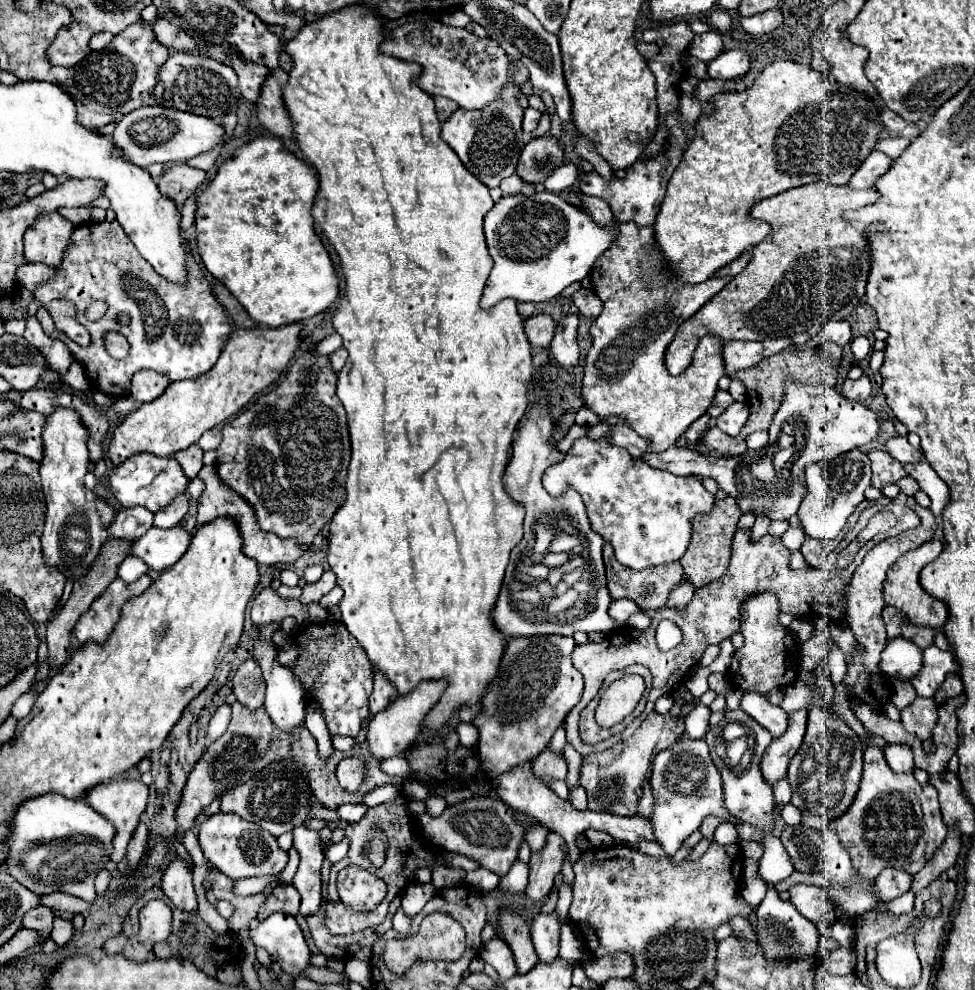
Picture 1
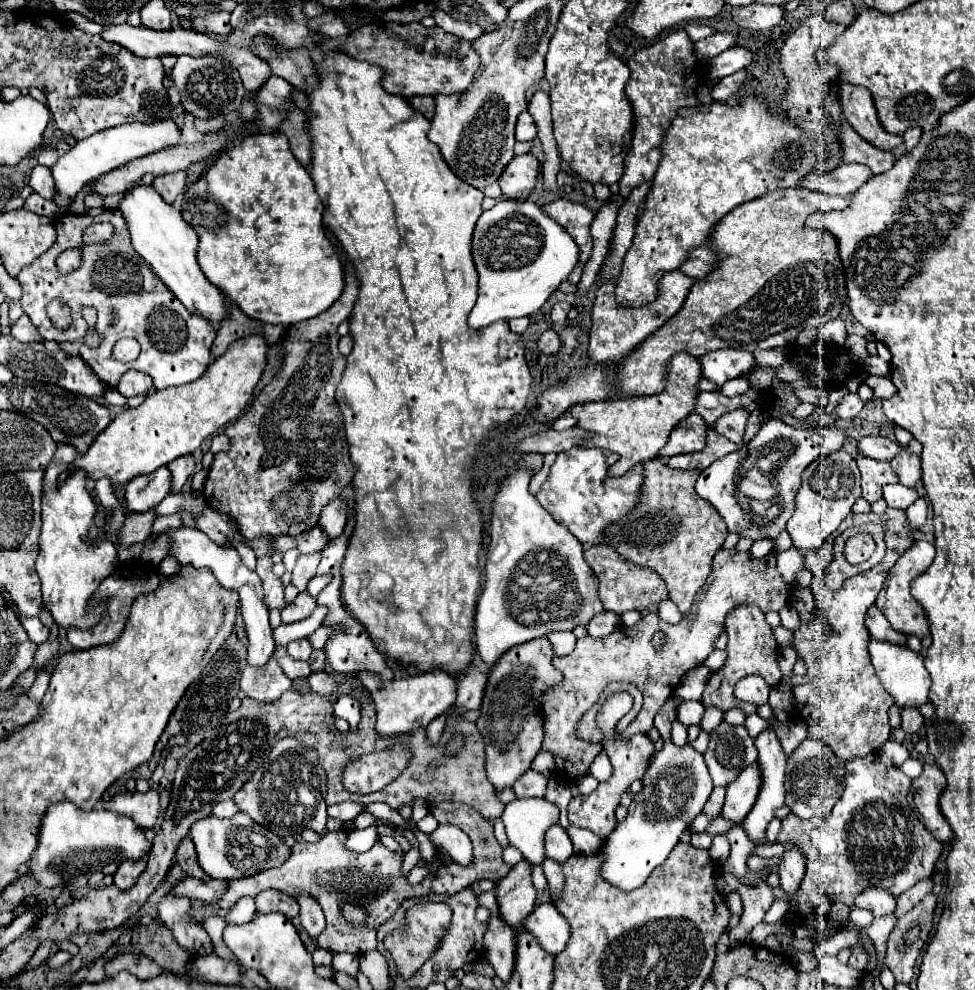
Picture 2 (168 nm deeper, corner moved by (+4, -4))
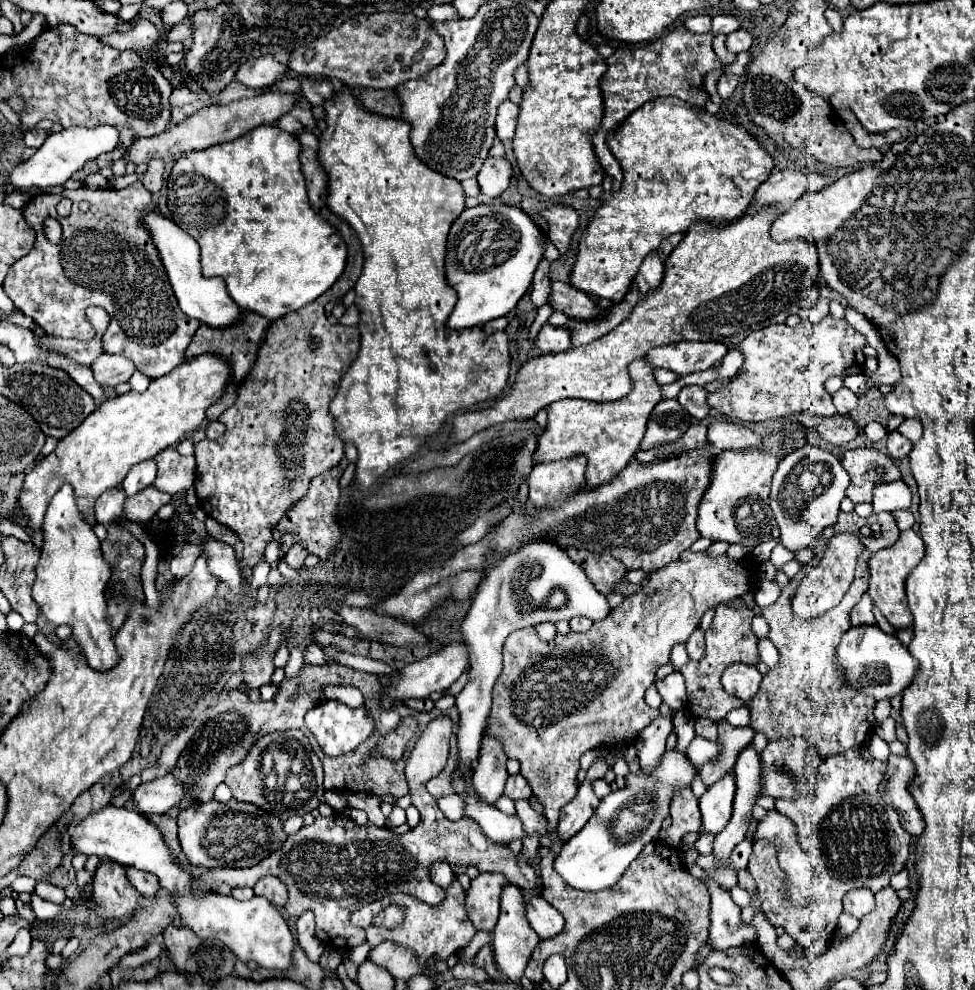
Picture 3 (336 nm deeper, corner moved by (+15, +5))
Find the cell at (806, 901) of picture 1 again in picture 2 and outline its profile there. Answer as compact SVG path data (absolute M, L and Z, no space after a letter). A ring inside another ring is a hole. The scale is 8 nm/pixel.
M788 846L788 850L782 854L782 864L778 870L780 884L784 892L796 892L800 888L800 880L804 878L804 862L806 858L802 856L798 846Z

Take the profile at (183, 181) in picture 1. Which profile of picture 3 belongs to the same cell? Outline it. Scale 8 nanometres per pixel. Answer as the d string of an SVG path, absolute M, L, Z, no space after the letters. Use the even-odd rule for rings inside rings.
M161 159L149 161L149 169L145 171L145 175L141 175L141 183L151 193L157 193L161 189L163 185L163 161Z

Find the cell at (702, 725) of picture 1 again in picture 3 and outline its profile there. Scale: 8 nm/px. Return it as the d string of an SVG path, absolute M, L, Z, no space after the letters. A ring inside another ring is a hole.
M673 673L673 675L667 675L659 681L655 681L655 687L657 687L657 693L661 695L661 699L675 711L683 709L687 699L685 699L685 681L683 681L683 675L681 673Z

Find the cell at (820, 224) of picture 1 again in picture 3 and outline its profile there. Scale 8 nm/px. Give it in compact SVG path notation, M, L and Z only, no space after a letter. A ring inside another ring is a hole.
M769 207L769 209L757 209L755 213L747 213L737 221L719 227L715 225L711 227L711 223L695 223L687 231L683 241L667 257L661 287L657 287L657 291L649 291L649 295L643 295L641 301L635 305L633 313L629 315L629 319L625 319L613 331L609 331L607 335L603 335L601 339L589 345L573 347L565 353L539 355L523 363L517 371L515 383L501 401L481 411L455 415L449 433L451 443L461 443L479 431L485 431L489 427L499 427L501 423L507 421L533 419L541 409L545 409L547 405L559 399L577 397L597 403L617 401L633 389L631 379L627 379L627 365L637 357L645 357L647 351L653 347L661 347L677 341L717 341L737 347L749 333L759 331L761 327L767 325L785 323L789 315L799 313L801 299L811 299L815 303L819 299L817 247L805 239L775 243L769 235L769 227L777 215L781 215L781 211Z

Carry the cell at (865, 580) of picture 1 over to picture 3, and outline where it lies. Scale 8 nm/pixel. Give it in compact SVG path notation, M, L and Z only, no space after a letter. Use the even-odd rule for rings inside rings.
M841 513L839 521L833 527L827 527L823 535L819 537L815 549L823 551L825 545L819 545L821 541L829 541L833 535L859 531L859 539L863 543L863 553L857 559L857 571L855 579L845 593L843 603L827 611L825 615L813 617L813 619L797 619L791 611L791 597L795 595L795 587L799 579L791 579L787 587L783 587L781 597L761 609L761 615L769 623L769 639L779 651L779 663L771 667L761 681L761 687L757 691L757 697L751 699L747 705L751 711L749 727L763 733L769 741L775 741L779 737L803 737L809 745L813 745L821 759L829 755L839 755L841 751L861 747L867 733L877 725L877 719L873 715L875 699L853 691L851 687L845 687L835 673L835 647L841 641L841 635L851 627L849 613L853 605L861 599L861 595L867 591L867 579L869 579L869 557L889 547L899 539L899 529L895 525L895 519L891 513L871 513L867 519L861 519L857 513ZM849 519L853 519L853 527L849 527ZM865 531L871 531L865 535Z

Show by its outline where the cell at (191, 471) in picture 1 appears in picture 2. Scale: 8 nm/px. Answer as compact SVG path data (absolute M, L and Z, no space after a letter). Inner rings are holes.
M182 456L168 464L168 470L172 472L172 492L180 492L184 482L194 474L194 466L194 456Z

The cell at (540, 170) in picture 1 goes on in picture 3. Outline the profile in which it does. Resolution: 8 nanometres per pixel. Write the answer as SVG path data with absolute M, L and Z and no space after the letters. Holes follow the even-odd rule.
M487 157L479 175L477 175L477 181L479 181L479 189L481 189L483 195L499 197L511 183L511 165L509 165L509 161L505 157L503 159Z

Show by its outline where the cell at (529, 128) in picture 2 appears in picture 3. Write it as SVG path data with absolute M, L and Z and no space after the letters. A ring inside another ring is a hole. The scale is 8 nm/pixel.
M511 101L501 103L501 107L497 109L497 119L495 119L495 131L497 131L499 141L513 139L517 115L519 115L519 107L515 103L511 103Z

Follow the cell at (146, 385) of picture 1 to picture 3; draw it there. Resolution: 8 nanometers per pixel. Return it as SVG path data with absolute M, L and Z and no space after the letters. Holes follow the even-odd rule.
M101 355L93 361L91 371L97 379L97 383L101 385L119 385L123 381L129 381L129 377L133 375L135 367L129 359L125 359L123 355Z

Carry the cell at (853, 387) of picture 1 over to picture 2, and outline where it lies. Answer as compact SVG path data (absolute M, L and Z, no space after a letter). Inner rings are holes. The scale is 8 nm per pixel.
M846 394L838 402L838 406L834 408L832 420L850 420L850 418L858 416L858 412L862 410L862 406L864 406L864 402L860 400L858 394Z

